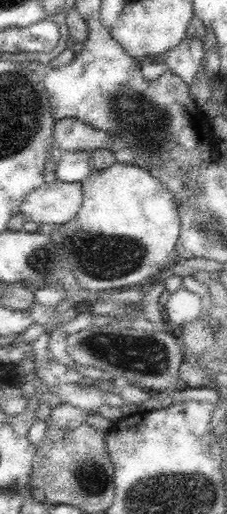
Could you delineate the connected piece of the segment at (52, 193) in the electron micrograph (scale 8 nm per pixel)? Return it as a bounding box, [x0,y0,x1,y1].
[20,180,82,223]

